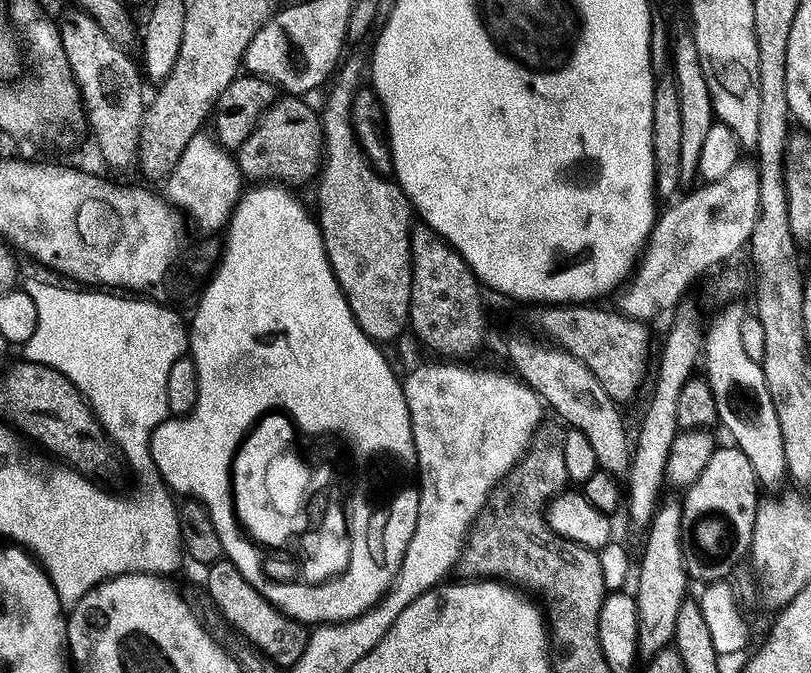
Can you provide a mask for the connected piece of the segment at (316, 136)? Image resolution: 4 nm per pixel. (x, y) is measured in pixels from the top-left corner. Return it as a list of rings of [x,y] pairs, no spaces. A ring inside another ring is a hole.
[[[284,94],[279,98],[281,100],[269,112],[267,109],[260,116],[252,133],[240,145],[238,167],[245,177],[264,176],[260,178],[275,178],[289,185],[304,184],[308,180],[308,160],[319,161],[324,150],[320,112],[313,111],[307,99],[299,96]]]

